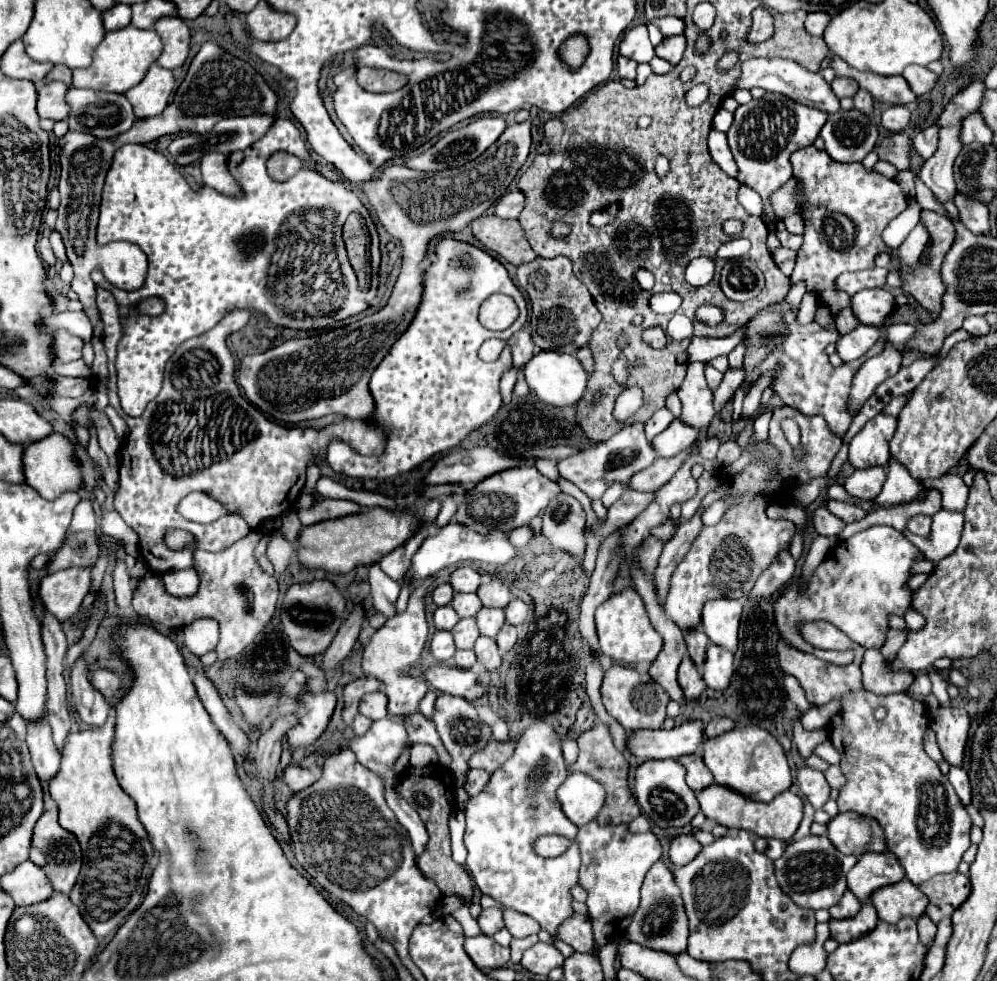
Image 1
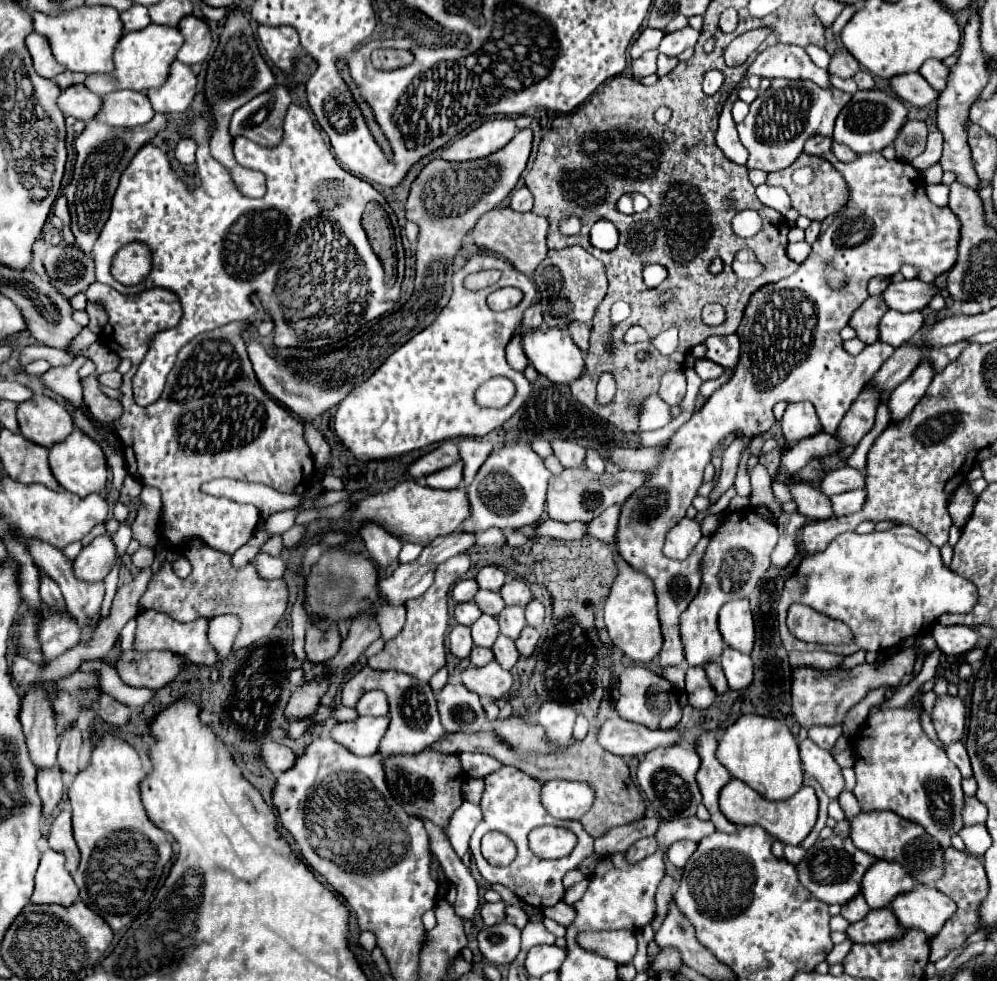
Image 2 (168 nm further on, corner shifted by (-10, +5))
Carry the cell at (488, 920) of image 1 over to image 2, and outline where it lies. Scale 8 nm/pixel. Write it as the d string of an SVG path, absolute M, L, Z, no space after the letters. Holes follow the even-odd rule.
M485 902L481 906L481 918L487 926L495 926L495 924L505 922L505 904L503 902L495 902L495 904Z

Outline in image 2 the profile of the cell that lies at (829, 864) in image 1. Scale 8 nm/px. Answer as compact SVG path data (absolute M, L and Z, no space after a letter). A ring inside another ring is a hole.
M831 836L827 840L817 840L805 854L805 858L795 866L799 874L799 882L821 902L827 904L843 904L849 902L861 890L863 872L875 862L873 856L855 848L851 838Z

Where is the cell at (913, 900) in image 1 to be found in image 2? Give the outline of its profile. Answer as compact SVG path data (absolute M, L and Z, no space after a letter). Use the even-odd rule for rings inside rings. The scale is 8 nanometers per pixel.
M917 884L909 892L901 892L891 900L891 910L901 926L915 926L933 936L945 920L957 910L955 902L937 888Z

